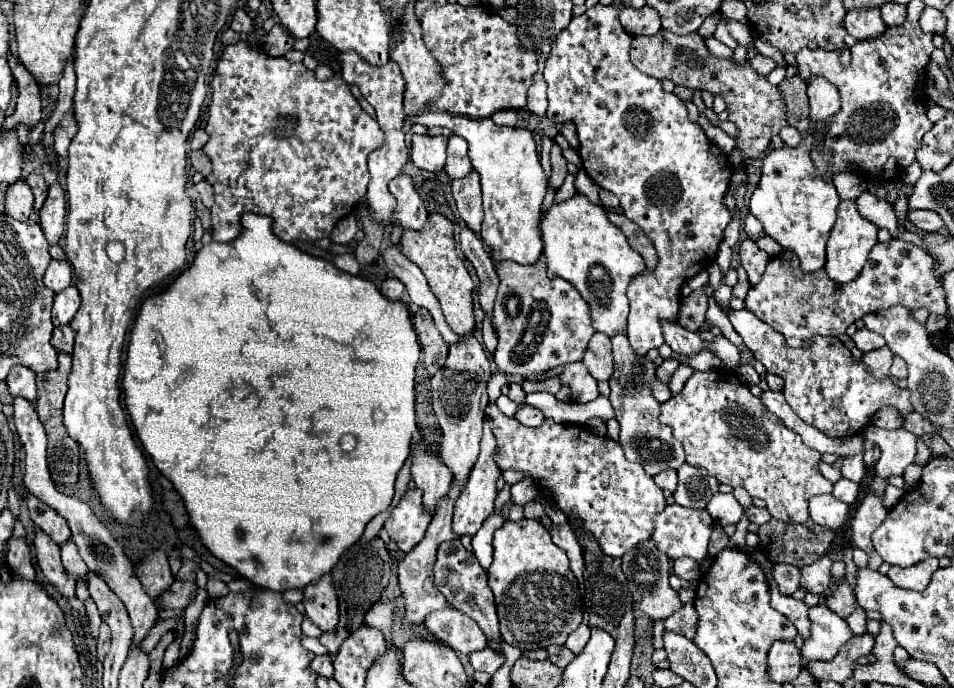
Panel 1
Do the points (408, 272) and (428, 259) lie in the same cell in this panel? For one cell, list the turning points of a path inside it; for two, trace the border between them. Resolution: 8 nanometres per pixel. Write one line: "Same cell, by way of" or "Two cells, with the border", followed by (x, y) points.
Two cells, with the border (400, 241), (402, 251), (407, 255), (407, 258), (417, 264), (423, 271), (430, 291), (439, 300), (446, 323), (459, 335)

